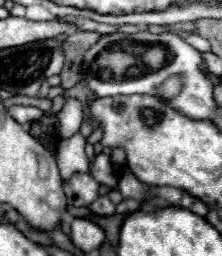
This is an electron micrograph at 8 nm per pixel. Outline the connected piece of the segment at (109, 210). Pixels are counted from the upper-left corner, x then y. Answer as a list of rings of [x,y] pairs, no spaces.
[[[100,196],[98,200],[94,200],[94,202],[90,204],[90,210],[92,210],[94,214],[98,214],[98,216],[112,216],[112,214],[114,214],[114,204],[110,202],[108,196]]]

